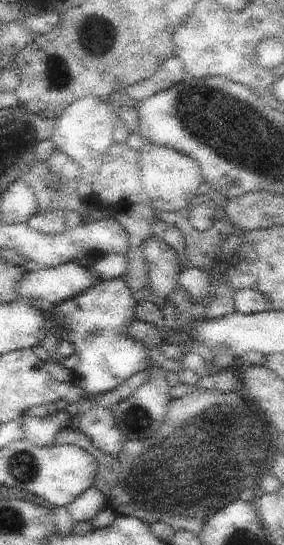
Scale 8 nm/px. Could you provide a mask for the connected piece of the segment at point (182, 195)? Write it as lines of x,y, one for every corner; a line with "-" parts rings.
145,142
140,157
141,179
150,204
167,213
176,212
192,200
198,200
197,190
204,184
201,168
191,156
175,148

